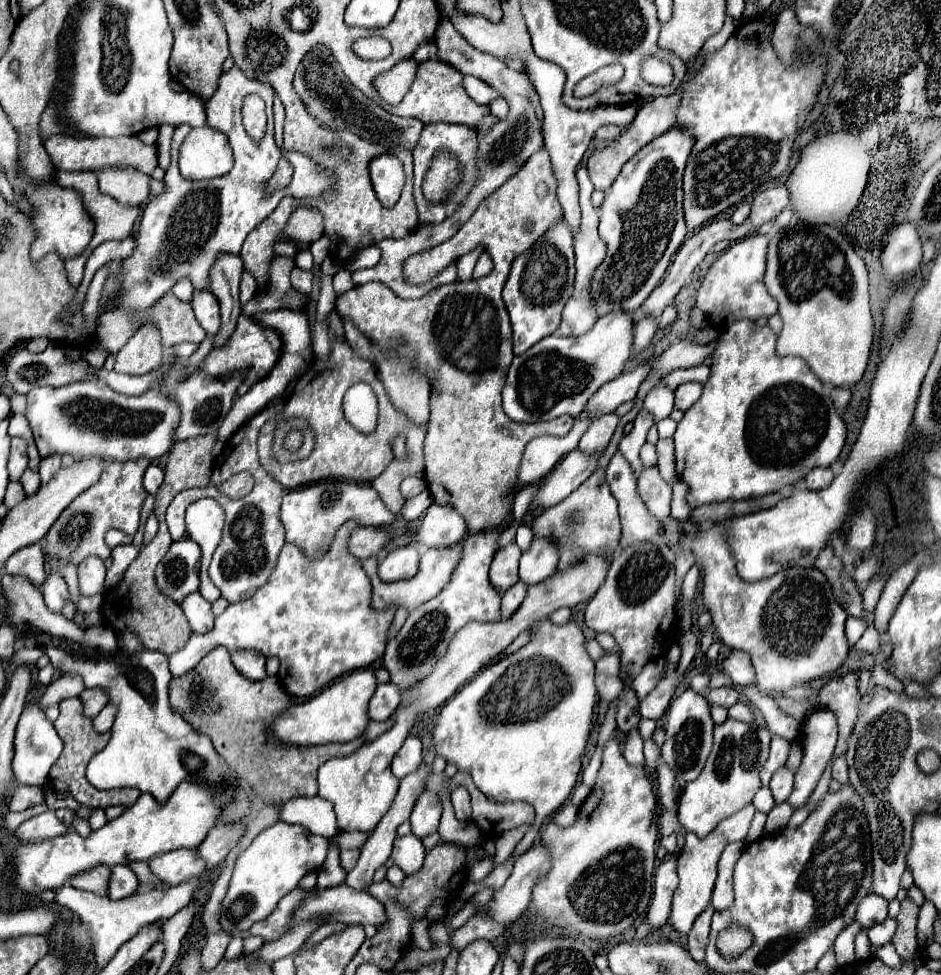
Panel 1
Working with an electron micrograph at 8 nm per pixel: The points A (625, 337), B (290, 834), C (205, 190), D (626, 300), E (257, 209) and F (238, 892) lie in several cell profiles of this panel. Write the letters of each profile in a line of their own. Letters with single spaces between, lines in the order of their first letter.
A
B F
C E
D

